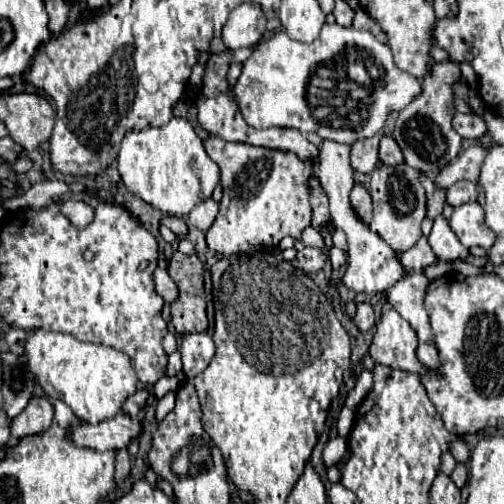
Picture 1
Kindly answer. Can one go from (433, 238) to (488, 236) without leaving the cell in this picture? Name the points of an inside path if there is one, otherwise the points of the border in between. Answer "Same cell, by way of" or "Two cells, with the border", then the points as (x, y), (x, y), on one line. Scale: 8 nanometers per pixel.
Two cells, with the border (448, 219), (451, 230), (455, 232), (461, 244), (469, 249)

